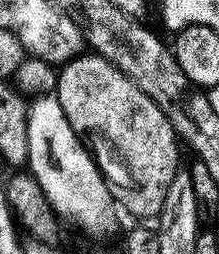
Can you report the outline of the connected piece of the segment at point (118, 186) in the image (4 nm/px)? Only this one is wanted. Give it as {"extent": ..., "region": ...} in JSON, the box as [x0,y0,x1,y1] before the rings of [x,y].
{"extent":[56,54,180,216],"region":[[[83,54],[57,73],[56,99],[102,171],[110,195],[125,211],[154,216],[167,207],[169,188],[180,176],[180,140],[157,99],[144,94],[115,64],[97,54]]]}

